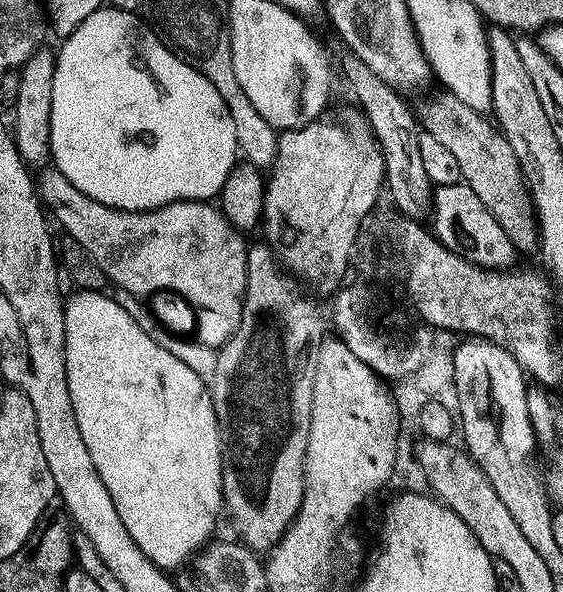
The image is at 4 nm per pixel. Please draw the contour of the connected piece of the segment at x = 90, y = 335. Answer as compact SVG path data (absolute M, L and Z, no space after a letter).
M75 291L65 301L64 330L66 331L66 373L68 374L68 394L72 394L72 410L76 410L76 422L80 426L80 434L84 434L84 446L88 446L88 454L92 454L92 463L108 486L108 494L112 494L112 502L116 506L116 514L120 514L120 522L124 522L124 530L140 546L140 550L156 567L163 570L178 568L181 564L189 565L198 553L206 547L215 535L214 527L218 524L218 512L223 511L222 503L222 436L218 433L218 419L214 413L214 399L210 396L207 381L196 378L193 370L188 370L176 354L168 354L164 346L160 346L131 318L124 306L116 303L113 295L105 291Z

